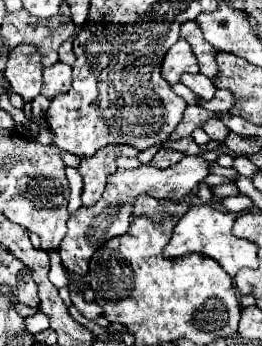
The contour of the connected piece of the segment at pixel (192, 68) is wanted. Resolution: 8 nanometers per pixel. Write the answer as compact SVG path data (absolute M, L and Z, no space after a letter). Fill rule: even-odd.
M177 40L177 44L173 44L161 64L161 76L169 82L169 84L177 84L181 82L181 74L197 74L199 66L195 60L195 54L191 52L189 42L185 40Z

